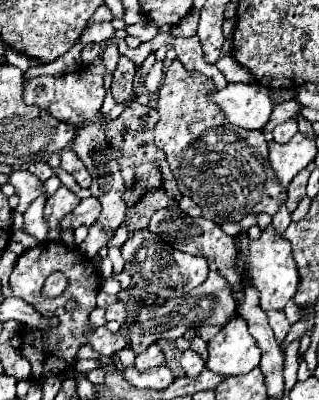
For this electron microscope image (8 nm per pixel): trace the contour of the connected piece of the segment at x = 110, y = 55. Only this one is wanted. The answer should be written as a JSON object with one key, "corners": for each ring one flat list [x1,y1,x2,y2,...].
{"corners":[[109,47,109,49,103,53,103,63,105,63,105,69,107,69,109,73,113,73,113,71,115,71,117,61,119,61,119,51,117,51,117,47]]}

